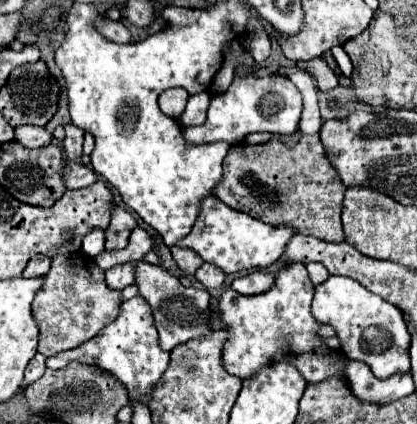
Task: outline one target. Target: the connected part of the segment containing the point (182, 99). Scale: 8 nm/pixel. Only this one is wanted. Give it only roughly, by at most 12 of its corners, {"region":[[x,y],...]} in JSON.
{"region":[[167,89],[159,95],[165,115],[177,119],[185,109],[189,93]]}

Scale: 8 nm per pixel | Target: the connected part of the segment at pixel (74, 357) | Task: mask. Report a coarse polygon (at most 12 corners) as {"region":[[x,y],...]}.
{"region":[[143,297],[87,343],[49,357],[107,369],[149,403],[169,365]]}

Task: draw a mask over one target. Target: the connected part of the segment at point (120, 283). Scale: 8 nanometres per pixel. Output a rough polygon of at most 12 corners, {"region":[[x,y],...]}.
{"region":[[135,263],[115,265],[105,273],[111,289],[135,283]]}

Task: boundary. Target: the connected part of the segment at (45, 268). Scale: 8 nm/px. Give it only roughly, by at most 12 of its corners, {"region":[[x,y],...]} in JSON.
{"region":[[43,255],[29,259],[23,277],[43,277],[51,259]]}

